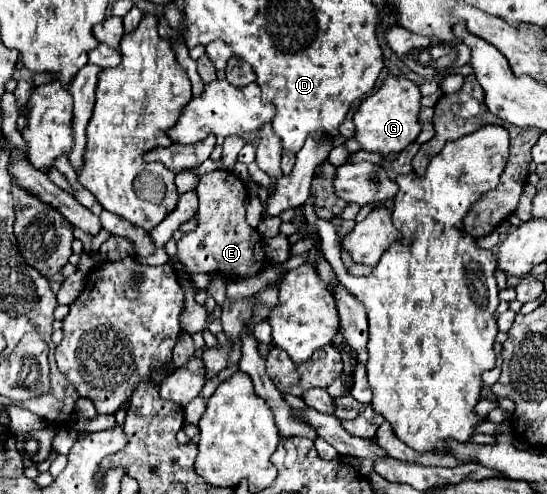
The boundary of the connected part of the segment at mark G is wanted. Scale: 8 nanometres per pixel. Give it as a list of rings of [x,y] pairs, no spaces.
[[[388,76],[374,94],[362,100],[360,108],[352,118],[356,126],[354,138],[358,140],[360,148],[370,154],[390,156],[402,152],[408,144],[412,144],[420,134],[420,124],[418,124],[420,98],[422,94],[414,82],[402,76]]]

